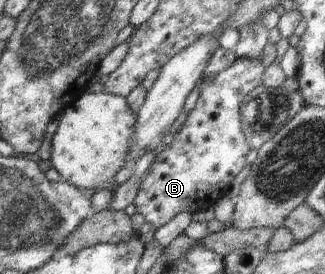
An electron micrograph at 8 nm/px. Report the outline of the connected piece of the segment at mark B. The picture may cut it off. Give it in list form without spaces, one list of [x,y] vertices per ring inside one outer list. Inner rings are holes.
[[[237,57],[229,67],[201,79],[195,107],[188,116],[183,117],[174,130],[170,145],[157,155],[133,203],[135,211],[140,213],[156,230],[179,215],[189,216],[203,207],[214,207],[221,198],[229,195],[231,181],[235,181],[235,177],[243,171],[245,157],[252,149],[242,129],[242,105],[247,96],[263,84],[265,70],[266,66],[261,60]]]

